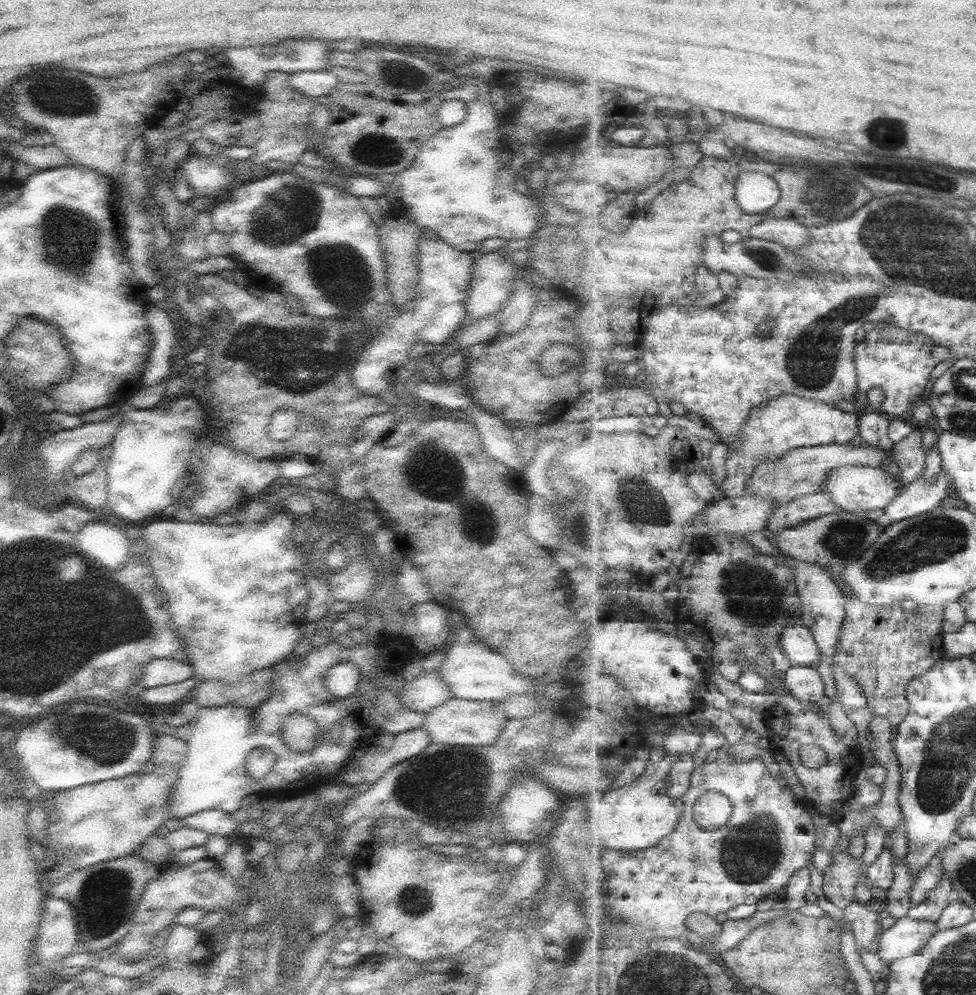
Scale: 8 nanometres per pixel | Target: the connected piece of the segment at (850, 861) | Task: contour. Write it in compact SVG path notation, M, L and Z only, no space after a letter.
M834 851L834 862L825 869L823 890L830 901L846 909L857 900L856 888L865 871L862 858L854 858L849 851Z

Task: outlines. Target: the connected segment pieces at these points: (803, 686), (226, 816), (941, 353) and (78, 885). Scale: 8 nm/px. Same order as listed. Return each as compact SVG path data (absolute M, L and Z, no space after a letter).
M790 667L783 673L783 684L791 693L808 702L827 701L826 680L816 667Z
M211 809L188 816L183 820L183 825L208 832L210 835L220 834L220 836L226 837L228 833L237 829L240 823L232 818L230 813L219 809Z
M892 324L888 328L876 328L868 332L864 342L856 347L855 353L860 385L855 403L858 407L869 408L868 392L872 388L882 388L886 399L878 411L892 418L904 417L906 412L914 411L918 399L923 398L930 390L930 374L934 372L934 368L954 355L951 348L933 344L923 335Z
M136 851L116 860L77 869L47 892L48 896L62 898L74 906L80 932L78 949L98 954L119 943L130 932L140 896L152 880L161 876L161 870L158 864L142 858Z

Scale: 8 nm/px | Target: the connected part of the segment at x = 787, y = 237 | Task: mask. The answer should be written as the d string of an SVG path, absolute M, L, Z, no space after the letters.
M782 218L766 219L763 223L756 225L752 231L742 234L745 239L764 239L787 245L788 248L802 247L812 241L810 227L798 220Z

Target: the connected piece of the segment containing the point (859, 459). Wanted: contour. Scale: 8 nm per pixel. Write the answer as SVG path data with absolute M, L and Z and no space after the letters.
M862 441L858 446L854 444L837 444L796 448L788 452L788 455L770 463L762 463L756 467L756 474L752 475L748 483L748 493L766 496L770 500L778 500L783 504L792 502L804 495L813 495L823 492L827 486L832 471L842 467L866 466L866 467L894 467L892 450L882 450L878 446L870 446Z

